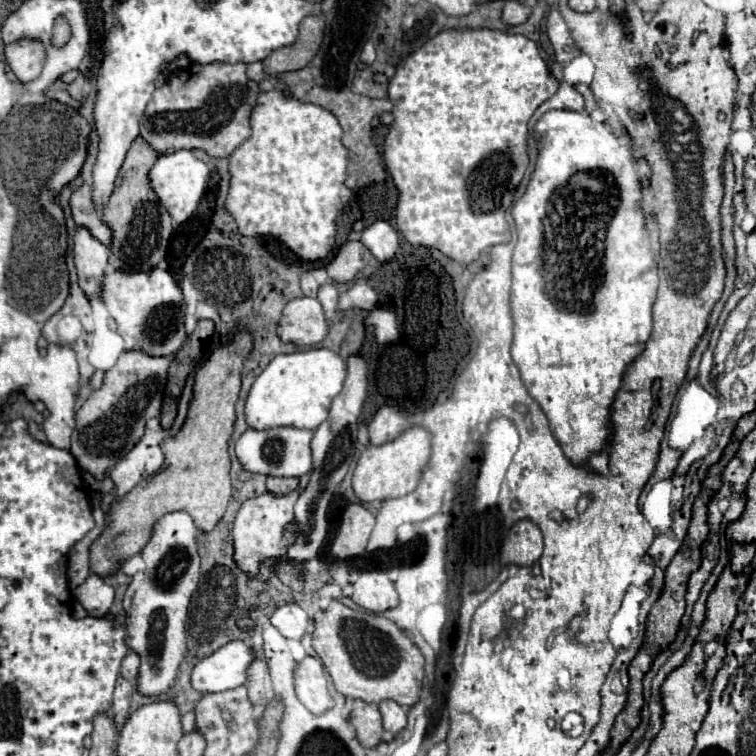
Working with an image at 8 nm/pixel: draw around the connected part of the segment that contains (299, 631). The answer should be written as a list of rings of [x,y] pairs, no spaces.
[[[287,604],[271,614],[271,624],[291,640],[301,640],[309,634],[309,616],[297,604]]]

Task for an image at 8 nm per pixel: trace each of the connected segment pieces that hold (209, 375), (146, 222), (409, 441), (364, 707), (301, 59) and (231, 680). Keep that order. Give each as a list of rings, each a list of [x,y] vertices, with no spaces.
[[[237,324],[227,344],[221,344],[195,374],[195,398],[189,408],[187,422],[177,436],[163,442],[163,452],[167,456],[163,468],[139,482],[123,500],[113,504],[109,512],[109,522],[105,532],[89,548],[89,566],[93,574],[109,576],[115,572],[117,564],[141,552],[153,534],[155,522],[169,512],[183,510],[191,514],[195,524],[203,532],[211,532],[215,524],[225,514],[227,502],[231,498],[231,458],[229,458],[229,438],[233,434],[235,404],[241,390],[241,368],[253,350],[253,336],[243,324]]]
[[[137,136],[125,156],[121,176],[117,176],[115,190],[103,212],[103,220],[113,230],[113,244],[109,248],[111,264],[125,272],[141,272],[147,268],[155,268],[165,258],[169,236],[173,234],[171,214],[159,202],[155,190],[149,186],[149,170],[159,156],[161,152],[153,150],[141,136]]]
[[[421,426],[409,428],[399,438],[395,438],[387,444],[367,446],[367,450],[361,454],[355,474],[353,474],[355,494],[363,502],[401,498],[417,488],[421,474],[429,466],[429,460],[431,460],[431,434]]]
[[[355,700],[351,712],[351,724],[357,730],[357,738],[365,748],[375,748],[381,744],[383,736],[383,718],[375,704],[367,704],[363,700]]]
[[[307,16],[299,26],[299,40],[291,48],[279,48],[279,52],[273,52],[271,56],[267,56],[267,60],[263,60],[265,72],[269,76],[277,76],[283,72],[305,68],[319,52],[323,32],[325,32],[323,16]]]
[[[233,640],[193,668],[191,684],[203,694],[243,686],[249,682],[247,670],[255,662],[255,658],[257,654],[253,652],[249,642]]]

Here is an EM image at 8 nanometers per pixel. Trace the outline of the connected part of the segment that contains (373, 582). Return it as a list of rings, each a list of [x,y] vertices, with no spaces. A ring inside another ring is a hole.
[[[383,570],[361,572],[357,582],[353,582],[351,598],[369,612],[385,612],[399,604],[399,594]]]

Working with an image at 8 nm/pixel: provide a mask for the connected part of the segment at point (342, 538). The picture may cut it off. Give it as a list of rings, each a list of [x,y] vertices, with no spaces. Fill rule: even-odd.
[[[349,504],[343,512],[339,532],[331,544],[333,564],[343,564],[347,558],[363,556],[369,536],[375,528],[375,516],[361,504]]]

